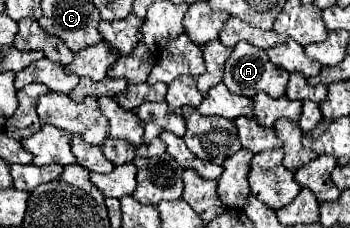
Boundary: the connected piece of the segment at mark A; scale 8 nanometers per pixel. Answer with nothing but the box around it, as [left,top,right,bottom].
[223,41,289,97]

